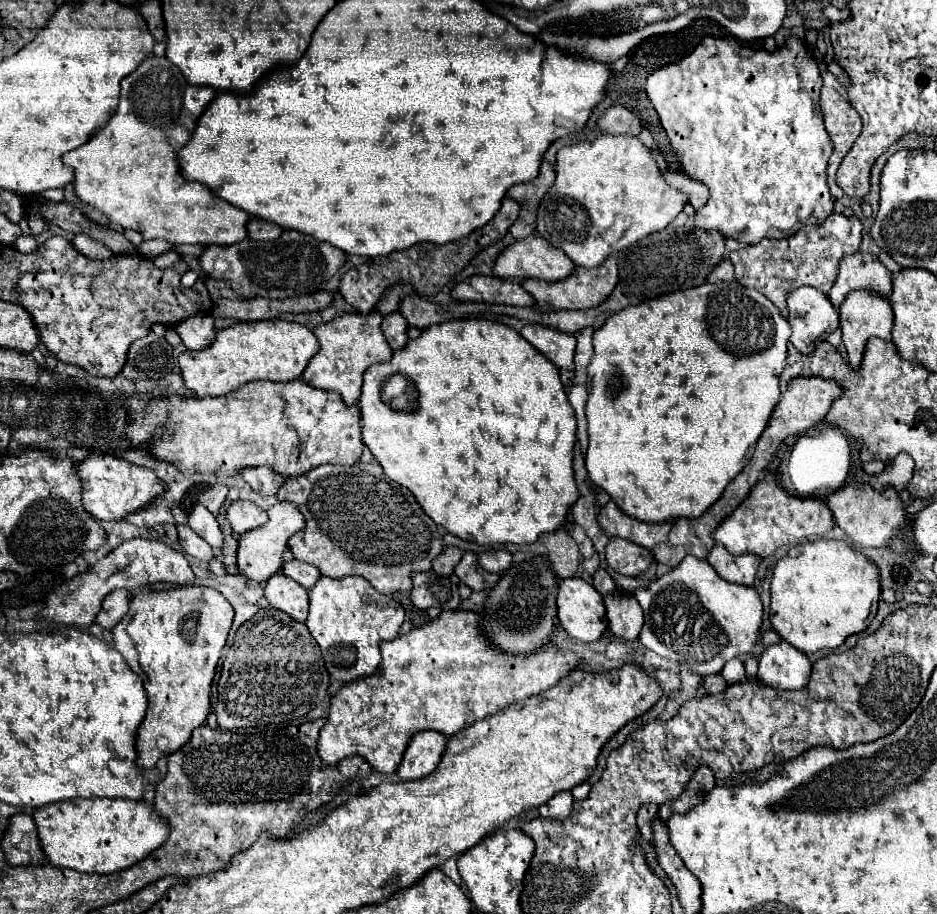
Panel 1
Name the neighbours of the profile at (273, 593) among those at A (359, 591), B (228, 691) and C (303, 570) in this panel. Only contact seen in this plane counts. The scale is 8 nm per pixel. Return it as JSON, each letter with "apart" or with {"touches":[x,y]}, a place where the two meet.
{"A":{"touches":[307,607]},"B":{"touches":[287,614]},"C":{"touches":[294,580]}}

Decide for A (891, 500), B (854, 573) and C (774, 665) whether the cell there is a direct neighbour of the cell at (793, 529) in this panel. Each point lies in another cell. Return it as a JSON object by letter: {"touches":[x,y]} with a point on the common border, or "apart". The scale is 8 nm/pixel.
{"A":{"touches":[829,510]},"B":{"touches":[807,539]},"C":"apart"}

